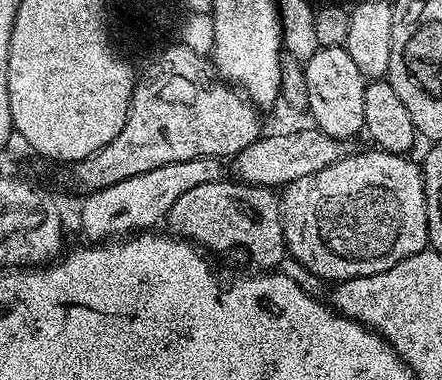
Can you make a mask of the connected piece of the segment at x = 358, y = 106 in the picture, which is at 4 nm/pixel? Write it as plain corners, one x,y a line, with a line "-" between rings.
345,46
323,47
311,59
305,60
308,81
308,110
314,118
314,126
328,137
350,141
353,135
364,131
364,93
367,80
356,69

